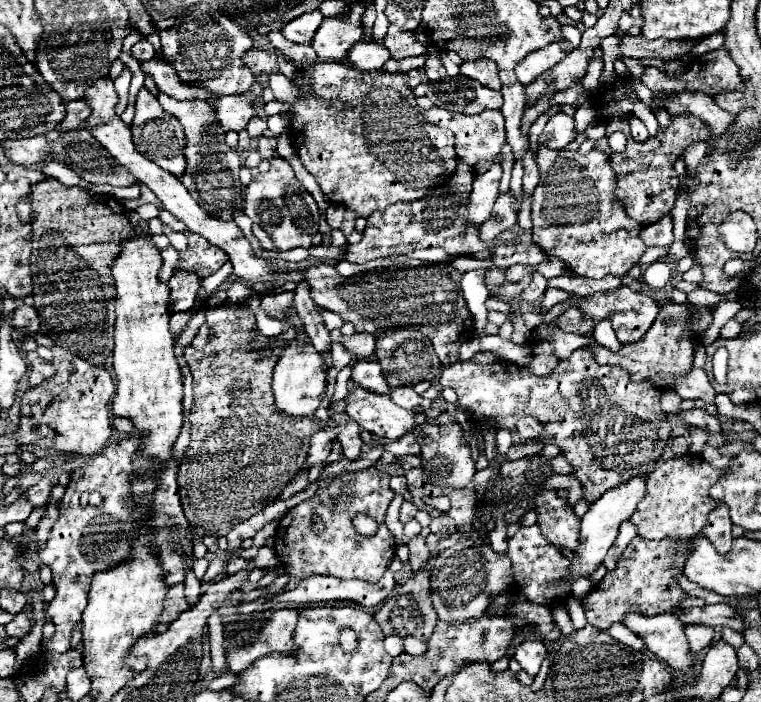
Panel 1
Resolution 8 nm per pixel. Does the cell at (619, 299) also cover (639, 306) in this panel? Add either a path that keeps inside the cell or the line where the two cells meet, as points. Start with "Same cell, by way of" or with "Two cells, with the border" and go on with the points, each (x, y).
Same cell, by way of (629, 298)

